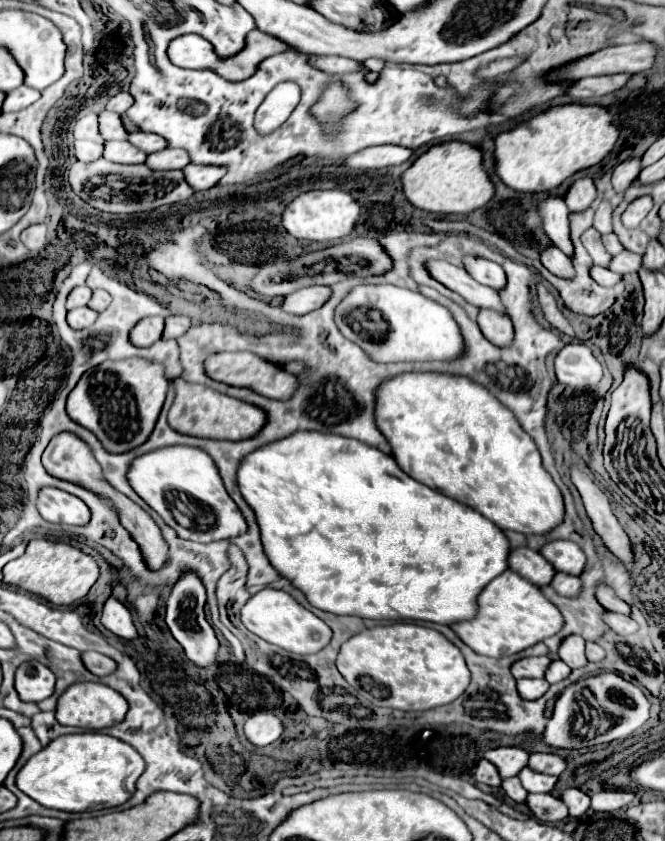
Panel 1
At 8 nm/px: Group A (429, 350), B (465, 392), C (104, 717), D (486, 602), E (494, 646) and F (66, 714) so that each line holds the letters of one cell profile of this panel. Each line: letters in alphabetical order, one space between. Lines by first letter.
A
B
C F
D E

